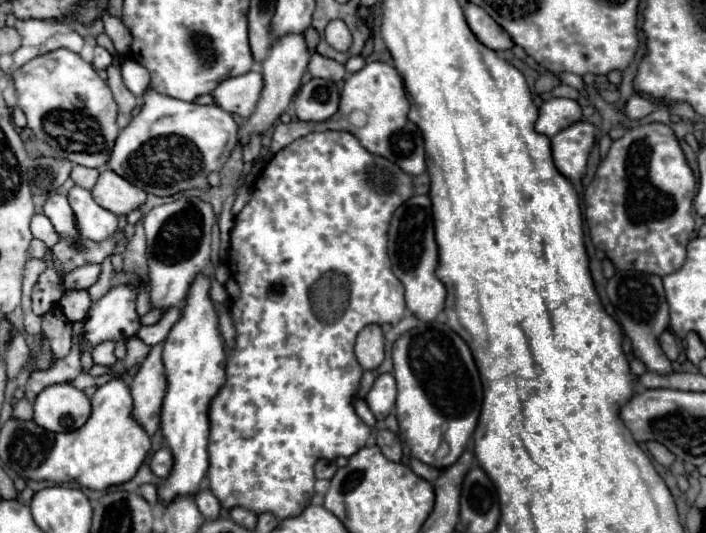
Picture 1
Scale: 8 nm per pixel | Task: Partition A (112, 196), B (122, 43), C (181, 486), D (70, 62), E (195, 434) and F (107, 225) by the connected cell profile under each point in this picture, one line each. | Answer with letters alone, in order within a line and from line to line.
A
B
C E
D
F

